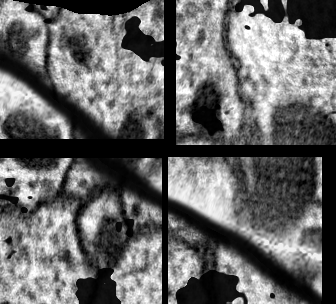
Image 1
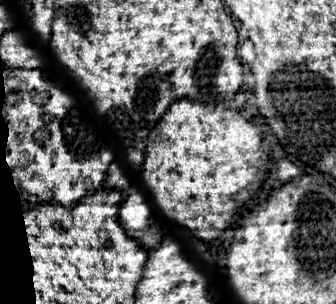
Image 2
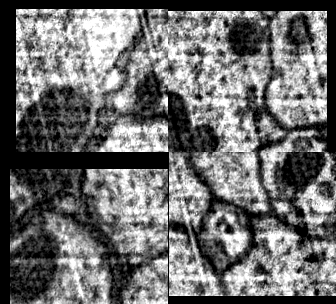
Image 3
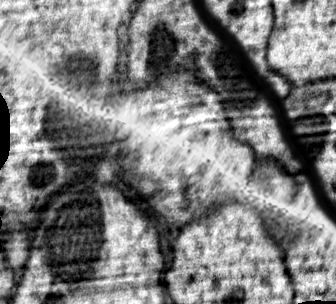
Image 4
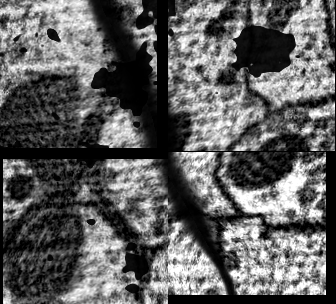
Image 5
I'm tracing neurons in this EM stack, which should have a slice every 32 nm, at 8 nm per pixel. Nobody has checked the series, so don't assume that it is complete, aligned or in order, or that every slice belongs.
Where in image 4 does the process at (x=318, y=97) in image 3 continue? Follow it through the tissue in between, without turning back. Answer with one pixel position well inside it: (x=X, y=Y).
(x=317, y=38)

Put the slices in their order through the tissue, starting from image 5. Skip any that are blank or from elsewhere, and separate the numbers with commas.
5, 4, 1, 2, 3

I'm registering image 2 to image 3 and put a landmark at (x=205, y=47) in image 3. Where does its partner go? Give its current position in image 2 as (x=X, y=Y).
(x=119, y=22)

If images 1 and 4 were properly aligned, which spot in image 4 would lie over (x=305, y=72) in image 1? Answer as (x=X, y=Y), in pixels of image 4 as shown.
(x=66, y=14)

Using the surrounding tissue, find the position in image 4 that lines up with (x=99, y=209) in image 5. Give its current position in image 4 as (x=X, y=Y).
(x=121, y=194)

